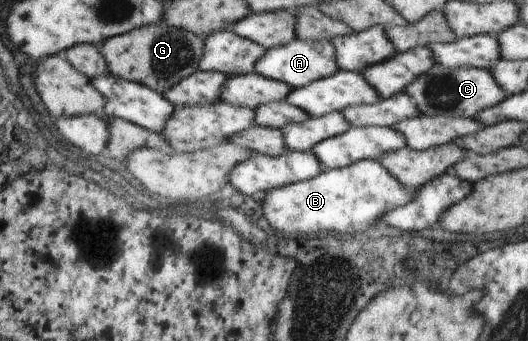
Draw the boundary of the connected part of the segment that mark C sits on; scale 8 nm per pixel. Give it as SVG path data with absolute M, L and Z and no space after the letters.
M440 64L434 65L426 75L420 75L418 79L414 79L414 83L410 83L404 92L416 101L420 114L448 117L474 118L480 111L490 109L508 97L506 91L494 81L489 70L449 68Z

